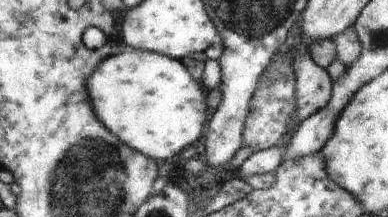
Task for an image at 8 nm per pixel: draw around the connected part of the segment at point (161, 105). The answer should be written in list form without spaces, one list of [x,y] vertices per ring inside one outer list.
[[[146,50],[124,51],[100,61],[100,65],[92,69],[86,81],[86,89],[90,95],[88,99],[92,101],[90,105],[94,109],[94,115],[102,121],[102,125],[106,121],[106,129],[124,145],[159,162],[173,157],[190,145],[199,146],[212,114],[206,105],[206,91],[198,81],[192,79],[180,60]]]

